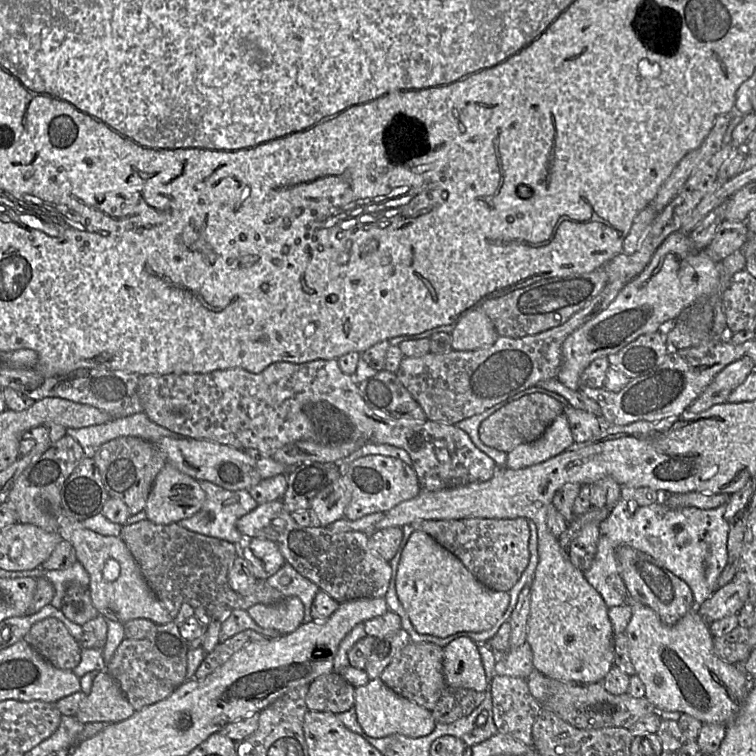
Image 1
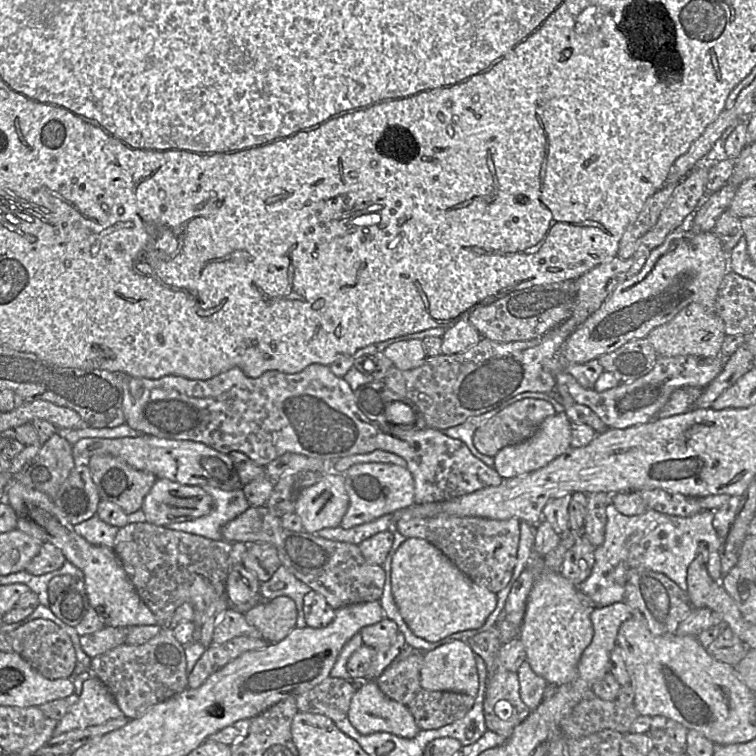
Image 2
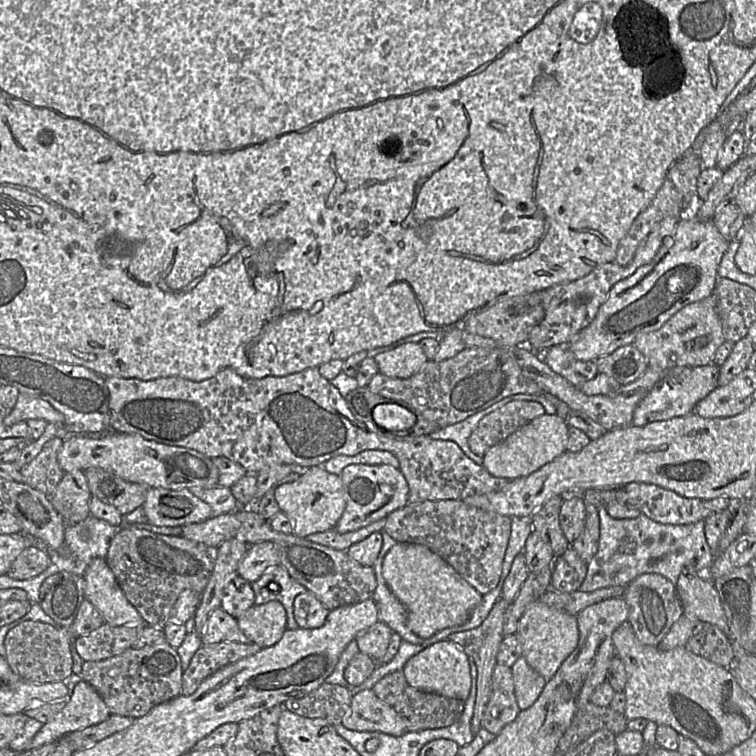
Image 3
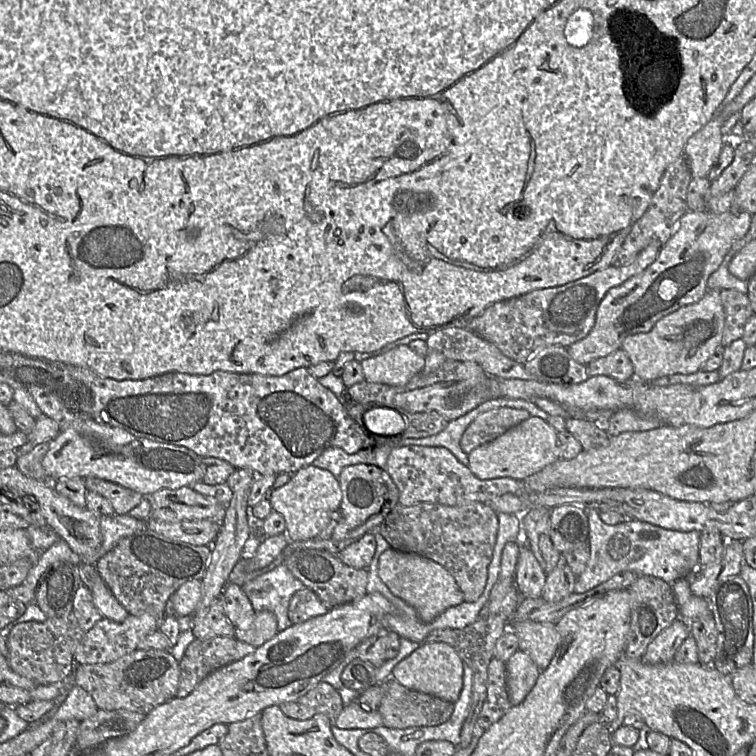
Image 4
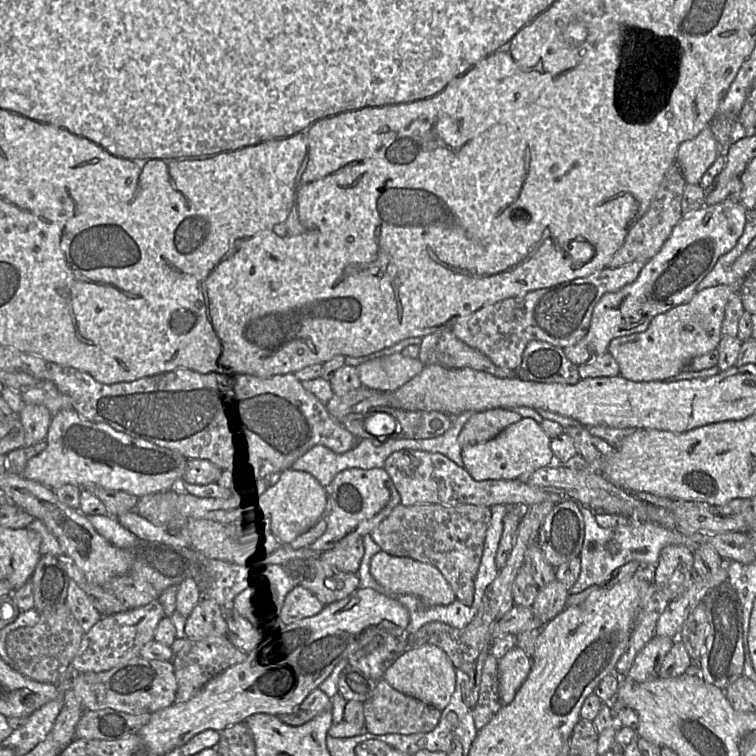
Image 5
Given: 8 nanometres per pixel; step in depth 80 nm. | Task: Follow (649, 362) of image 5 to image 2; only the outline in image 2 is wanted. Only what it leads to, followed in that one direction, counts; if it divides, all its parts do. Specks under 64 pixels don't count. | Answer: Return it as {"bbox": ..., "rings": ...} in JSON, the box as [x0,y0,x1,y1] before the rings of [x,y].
{"bbox":[646,303,725,357],"rings":[[[692,303],[683,308],[670,322],[652,330],[646,338],[659,357],[715,357],[720,354],[725,337],[722,319],[702,305]]]}

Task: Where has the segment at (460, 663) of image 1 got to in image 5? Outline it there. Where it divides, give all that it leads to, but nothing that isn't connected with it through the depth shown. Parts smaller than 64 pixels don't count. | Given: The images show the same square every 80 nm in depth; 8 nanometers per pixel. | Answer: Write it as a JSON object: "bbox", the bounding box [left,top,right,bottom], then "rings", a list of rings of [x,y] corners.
{"bbox":[382,645,456,710],"rings":[[[423,645],[408,648],[399,655],[386,668],[382,679],[397,691],[443,710],[449,704],[455,691],[456,668],[441,648],[434,645]]]}

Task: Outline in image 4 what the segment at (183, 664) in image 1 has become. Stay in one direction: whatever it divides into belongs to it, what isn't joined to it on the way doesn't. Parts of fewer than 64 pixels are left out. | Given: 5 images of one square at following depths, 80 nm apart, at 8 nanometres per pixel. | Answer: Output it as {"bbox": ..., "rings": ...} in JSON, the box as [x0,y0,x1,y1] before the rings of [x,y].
{"bbox":[74,649,179,715],"rings":[[[136,649],[114,662],[78,665],[74,685],[86,690],[99,710],[124,709],[147,715],[157,706],[176,697],[179,662],[170,650]]]}

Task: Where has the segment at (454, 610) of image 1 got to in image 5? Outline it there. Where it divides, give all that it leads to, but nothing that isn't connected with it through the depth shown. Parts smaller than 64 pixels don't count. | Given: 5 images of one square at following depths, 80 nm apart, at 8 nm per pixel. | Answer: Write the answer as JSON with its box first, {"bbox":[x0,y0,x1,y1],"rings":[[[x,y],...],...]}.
{"bbox":[370,551,457,606],"rings":[[[380,551],[370,563],[370,572],[383,587],[395,594],[410,594],[419,598],[425,606],[449,605],[457,597],[441,571],[435,566],[408,557],[392,556]]]}

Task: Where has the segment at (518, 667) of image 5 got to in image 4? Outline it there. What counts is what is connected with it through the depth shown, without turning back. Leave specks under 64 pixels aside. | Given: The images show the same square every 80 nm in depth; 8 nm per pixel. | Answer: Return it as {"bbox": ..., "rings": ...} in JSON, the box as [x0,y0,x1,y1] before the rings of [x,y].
{"bbox":[506,649,540,706],"rings":[[[518,649],[506,662],[506,684],[512,706],[520,704],[534,687],[540,670],[530,656]]]}

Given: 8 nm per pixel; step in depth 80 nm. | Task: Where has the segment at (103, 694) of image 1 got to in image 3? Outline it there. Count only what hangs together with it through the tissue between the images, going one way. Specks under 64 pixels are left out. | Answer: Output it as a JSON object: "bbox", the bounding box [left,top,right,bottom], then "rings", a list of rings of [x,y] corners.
{"bbox":[29,681,111,749],"rings":[[[80,681],[66,706],[36,733],[29,749],[55,742],[73,731],[99,724],[111,715],[99,693],[87,682]]]}

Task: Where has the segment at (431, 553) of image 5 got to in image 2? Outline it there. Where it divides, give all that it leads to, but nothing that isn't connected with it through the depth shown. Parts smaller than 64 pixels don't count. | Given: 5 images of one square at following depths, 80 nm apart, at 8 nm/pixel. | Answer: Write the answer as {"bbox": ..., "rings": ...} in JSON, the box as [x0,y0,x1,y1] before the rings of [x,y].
{"bbox":[395,515,520,593],"rings":[[[439,515],[427,518],[400,519],[395,530],[405,538],[424,539],[446,555],[453,564],[476,584],[497,593],[511,581],[517,562],[520,520],[488,519]]]}

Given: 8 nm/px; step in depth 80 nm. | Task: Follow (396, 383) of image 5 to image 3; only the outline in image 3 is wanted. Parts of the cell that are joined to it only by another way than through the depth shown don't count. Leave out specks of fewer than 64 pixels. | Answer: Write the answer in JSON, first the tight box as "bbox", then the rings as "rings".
{"bbox":[374,342,428,379],"rings":[[[416,342],[400,344],[374,358],[378,373],[399,379],[406,379],[416,374],[428,361],[420,344]]]}

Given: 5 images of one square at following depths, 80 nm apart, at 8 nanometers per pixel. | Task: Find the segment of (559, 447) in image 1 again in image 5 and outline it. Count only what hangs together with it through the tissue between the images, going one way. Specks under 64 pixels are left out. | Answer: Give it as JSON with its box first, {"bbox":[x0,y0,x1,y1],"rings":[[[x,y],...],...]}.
{"bbox":[462,418,556,481],"rings":[[[522,418],[493,439],[462,448],[462,459],[465,469],[476,481],[525,480],[534,471],[556,463],[550,443],[551,438],[537,421],[532,418]]]}

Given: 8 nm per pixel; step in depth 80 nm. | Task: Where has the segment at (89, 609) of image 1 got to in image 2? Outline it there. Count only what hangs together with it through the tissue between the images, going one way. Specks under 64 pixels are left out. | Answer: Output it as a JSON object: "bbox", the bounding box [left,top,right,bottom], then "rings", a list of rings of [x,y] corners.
{"bbox":[48,575,90,626],"rings":[[[70,575],[52,578],[48,583],[49,608],[65,624],[77,626],[90,607],[84,581]]]}

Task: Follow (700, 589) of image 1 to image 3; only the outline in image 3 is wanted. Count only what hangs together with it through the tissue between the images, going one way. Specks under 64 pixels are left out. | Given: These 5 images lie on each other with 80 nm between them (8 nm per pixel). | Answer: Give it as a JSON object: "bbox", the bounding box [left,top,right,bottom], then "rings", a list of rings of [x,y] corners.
{"bbox":[578,506,715,592],"rings":[[[599,506],[599,516],[600,537],[598,550],[588,562],[587,574],[578,588],[579,591],[593,592],[611,586],[626,587],[633,579],[644,573],[662,575],[675,585],[683,570],[687,567],[693,567],[701,577],[708,578],[708,569],[715,555],[710,550],[705,538],[704,520],[687,525],[672,525],[656,522],[644,514],[640,514],[633,519],[614,519],[603,506]]]}

